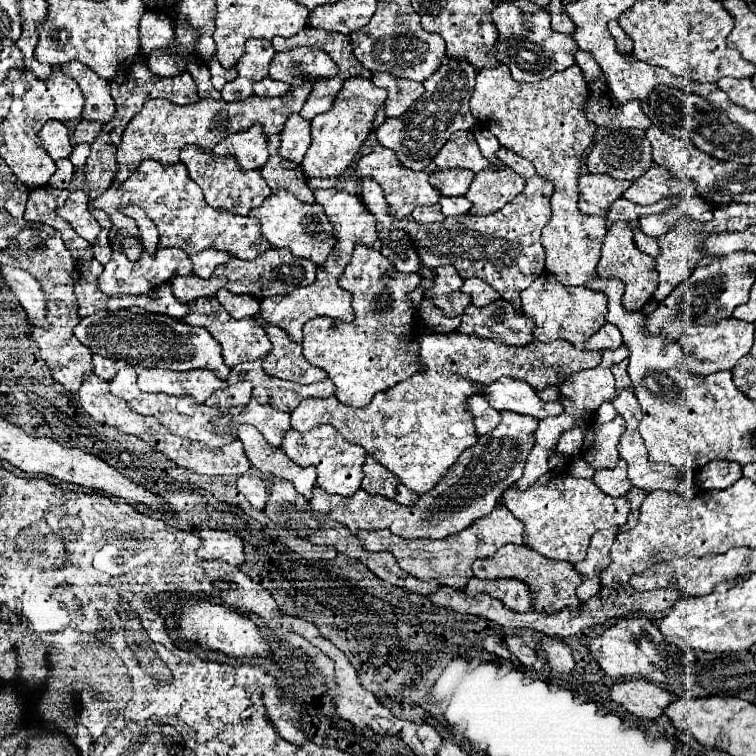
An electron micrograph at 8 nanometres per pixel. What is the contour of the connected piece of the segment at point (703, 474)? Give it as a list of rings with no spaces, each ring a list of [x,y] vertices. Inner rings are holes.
[[[710,460],[704,468],[700,468],[698,482],[704,490],[726,490],[734,482],[742,478],[742,466],[732,464],[728,460]]]

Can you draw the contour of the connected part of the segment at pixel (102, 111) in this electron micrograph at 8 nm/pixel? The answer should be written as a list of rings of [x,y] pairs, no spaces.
[[[80,62],[62,66],[62,68],[64,68],[64,74],[78,80],[80,90],[84,92],[86,106],[82,116],[88,116],[88,120],[106,124],[114,114],[114,98],[110,96],[108,80],[100,80],[90,68],[84,68],[84,64]]]

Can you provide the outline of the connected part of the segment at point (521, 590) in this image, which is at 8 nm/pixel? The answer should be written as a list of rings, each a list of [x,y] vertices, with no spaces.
[[[470,578],[466,590],[468,596],[478,596],[478,594],[488,594],[492,598],[498,598],[506,608],[514,612],[528,612],[532,610],[532,598],[524,582],[520,580],[480,580],[480,578]]]

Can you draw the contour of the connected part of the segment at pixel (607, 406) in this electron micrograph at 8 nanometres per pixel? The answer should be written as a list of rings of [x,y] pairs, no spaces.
[[[604,402],[602,408],[598,408],[598,414],[596,414],[596,420],[598,422],[608,422],[608,420],[614,420],[618,416],[618,412],[614,410],[614,406],[610,402]]]

